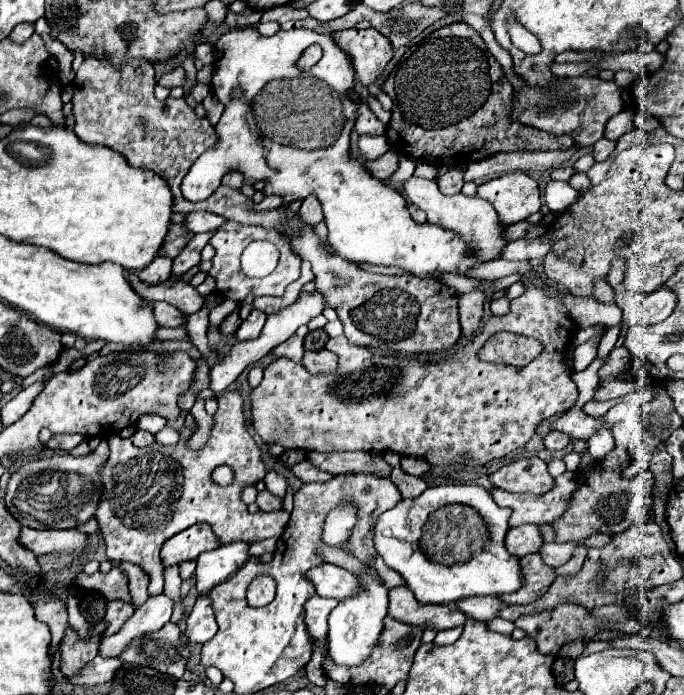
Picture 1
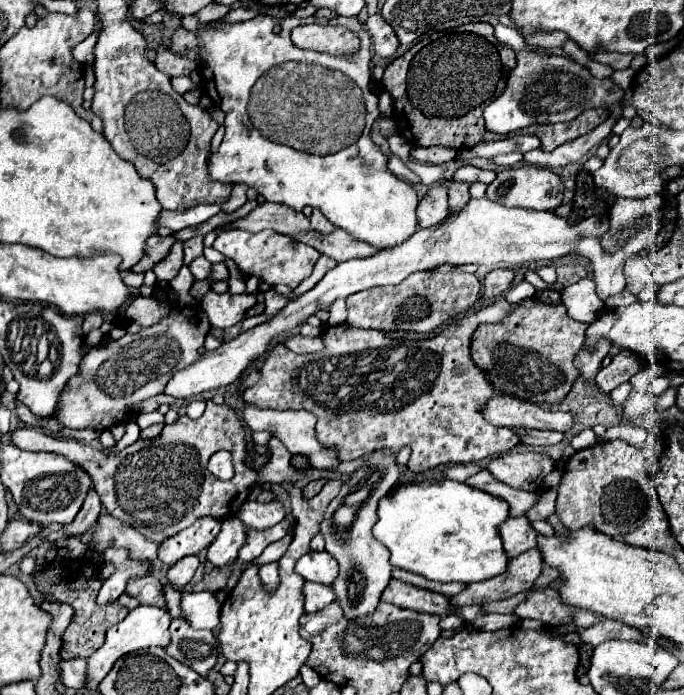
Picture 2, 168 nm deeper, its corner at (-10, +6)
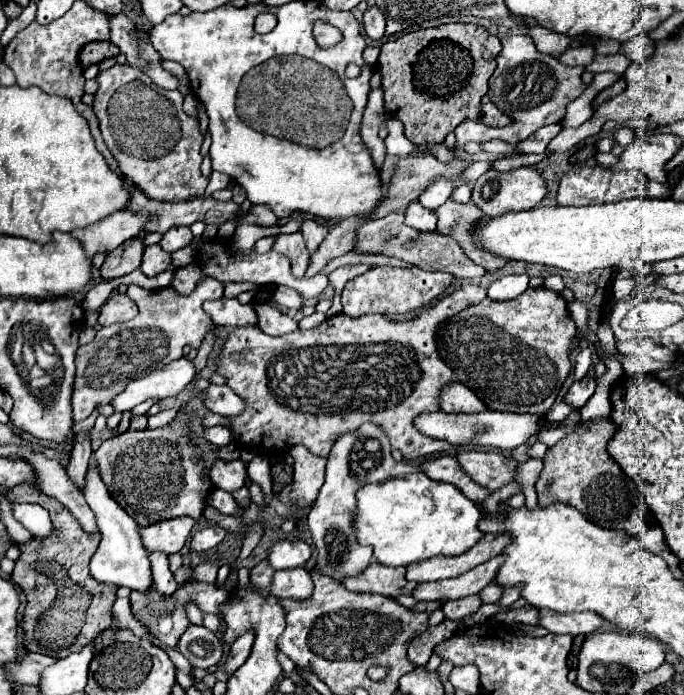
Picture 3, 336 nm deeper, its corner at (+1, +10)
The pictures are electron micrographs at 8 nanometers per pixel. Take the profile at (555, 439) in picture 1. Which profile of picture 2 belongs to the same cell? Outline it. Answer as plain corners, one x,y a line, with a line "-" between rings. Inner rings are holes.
514,428
514,432
520,434
522,442
530,444
530,446
552,446
552,444
560,444
564,434
562,432
550,432
550,430
524,430
524,428

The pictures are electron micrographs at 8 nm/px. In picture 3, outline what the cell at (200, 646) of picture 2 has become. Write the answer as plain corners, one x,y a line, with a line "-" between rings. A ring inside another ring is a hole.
189,626
179,640
179,652
191,666
207,670
223,658
223,642
205,626

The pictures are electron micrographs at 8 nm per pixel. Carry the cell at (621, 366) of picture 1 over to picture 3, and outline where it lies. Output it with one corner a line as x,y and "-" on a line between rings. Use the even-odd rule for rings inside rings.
557,402
557,404
553,404
551,410
547,410
545,420
547,420
547,422
553,422
553,424
559,424
559,422
563,422
563,420
569,416
571,410
573,410
573,408
567,406
565,402

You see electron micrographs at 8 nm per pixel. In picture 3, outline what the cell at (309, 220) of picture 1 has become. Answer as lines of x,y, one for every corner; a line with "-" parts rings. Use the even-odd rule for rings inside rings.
305,220
303,228
301,228
301,234
305,238
305,244
307,244
307,250
309,254
315,254
317,252
317,246
325,240
325,234
329,232
327,226
321,226
317,224
315,220

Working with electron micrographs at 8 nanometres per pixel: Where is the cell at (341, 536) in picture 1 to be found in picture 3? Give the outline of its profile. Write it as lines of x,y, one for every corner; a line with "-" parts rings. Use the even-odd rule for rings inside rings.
365,422
355,432
349,432
349,434
343,434
341,438
337,438
337,442
333,444
333,450
329,452
327,458
329,458
329,462
327,462
325,484
319,492
317,502
313,504
313,510
307,514
307,520
309,520
309,530
313,536
313,542
317,546
317,570
321,574
333,576
339,582
345,576
359,574
373,560
373,548
359,546
359,542
355,540
355,532
353,532
353,510
357,504
355,492
367,482
389,480
395,476
415,473
417,468
409,462
395,462
393,460
389,438
387,438
385,430
381,430
381,426
377,426
373,422
-
367,438
379,440
379,444
381,444
381,450
377,452
375,466
371,470
363,470
355,460
355,444
365,442

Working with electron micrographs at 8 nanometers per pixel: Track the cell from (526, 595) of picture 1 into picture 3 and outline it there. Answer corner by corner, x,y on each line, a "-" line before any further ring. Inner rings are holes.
501,556
491,558
489,562
483,562
481,566
475,566
473,570
457,576
457,578
449,578
449,580
437,580
437,582
427,582
427,584
417,584
413,588
413,598
415,600
459,600
471,594
479,594
479,590
483,590
485,586
489,586
495,580
497,568
503,562

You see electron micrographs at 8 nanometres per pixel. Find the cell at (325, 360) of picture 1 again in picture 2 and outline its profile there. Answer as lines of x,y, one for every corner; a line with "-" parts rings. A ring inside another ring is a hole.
292,336
284,342
292,352
296,354
312,354
324,350
324,342
320,338
304,338
304,336

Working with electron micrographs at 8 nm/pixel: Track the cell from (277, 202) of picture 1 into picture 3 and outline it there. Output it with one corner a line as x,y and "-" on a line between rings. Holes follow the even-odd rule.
159,244
145,246
143,262
141,262
141,270
145,276
157,276
167,266
171,266
171,254
167,254

